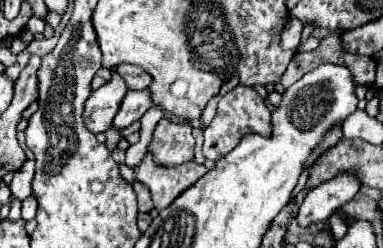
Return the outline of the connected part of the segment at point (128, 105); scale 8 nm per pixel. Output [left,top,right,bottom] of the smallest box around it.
[114,90,152,128]

